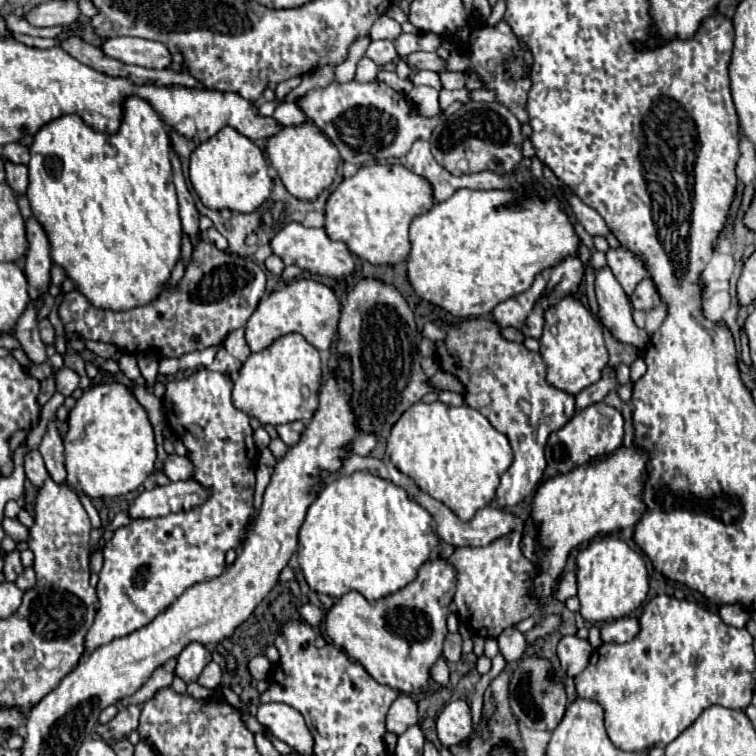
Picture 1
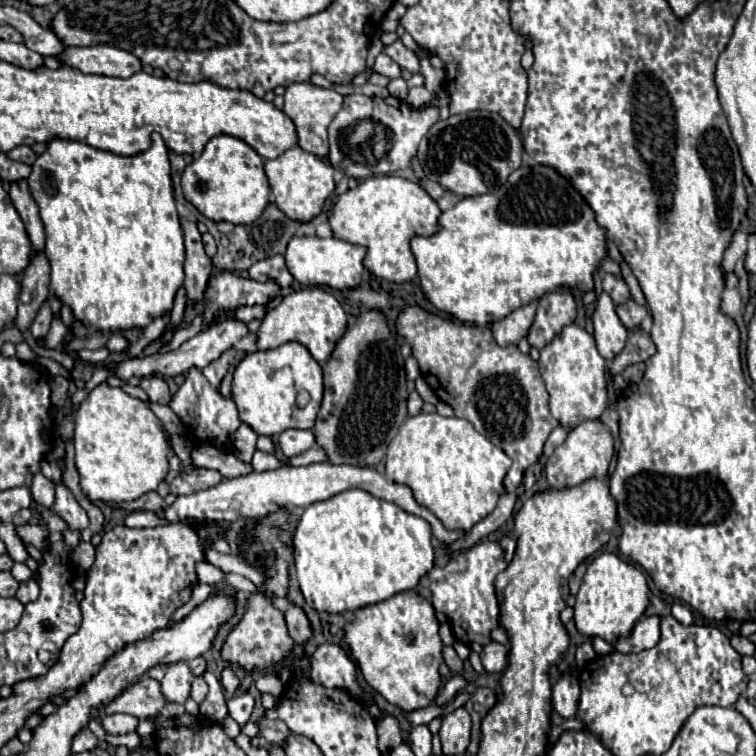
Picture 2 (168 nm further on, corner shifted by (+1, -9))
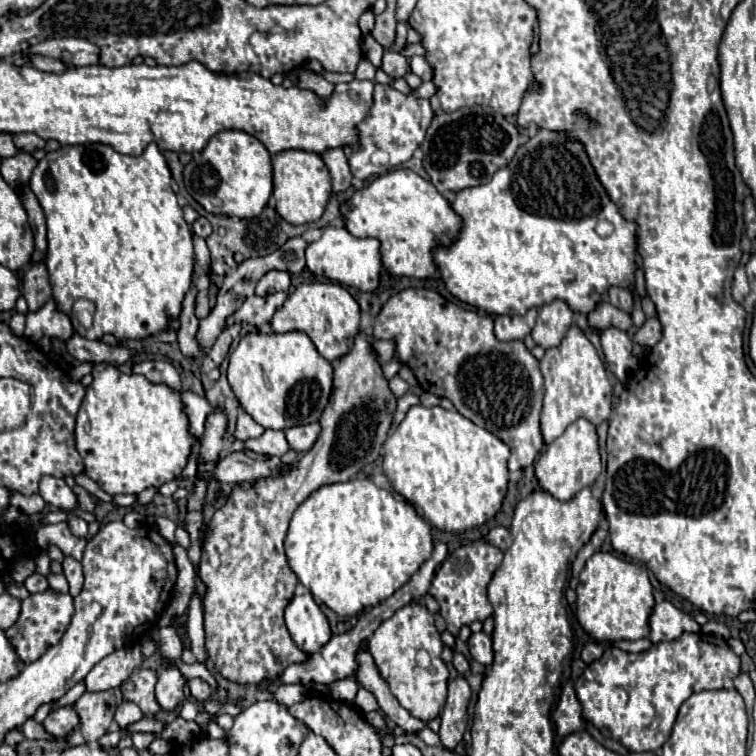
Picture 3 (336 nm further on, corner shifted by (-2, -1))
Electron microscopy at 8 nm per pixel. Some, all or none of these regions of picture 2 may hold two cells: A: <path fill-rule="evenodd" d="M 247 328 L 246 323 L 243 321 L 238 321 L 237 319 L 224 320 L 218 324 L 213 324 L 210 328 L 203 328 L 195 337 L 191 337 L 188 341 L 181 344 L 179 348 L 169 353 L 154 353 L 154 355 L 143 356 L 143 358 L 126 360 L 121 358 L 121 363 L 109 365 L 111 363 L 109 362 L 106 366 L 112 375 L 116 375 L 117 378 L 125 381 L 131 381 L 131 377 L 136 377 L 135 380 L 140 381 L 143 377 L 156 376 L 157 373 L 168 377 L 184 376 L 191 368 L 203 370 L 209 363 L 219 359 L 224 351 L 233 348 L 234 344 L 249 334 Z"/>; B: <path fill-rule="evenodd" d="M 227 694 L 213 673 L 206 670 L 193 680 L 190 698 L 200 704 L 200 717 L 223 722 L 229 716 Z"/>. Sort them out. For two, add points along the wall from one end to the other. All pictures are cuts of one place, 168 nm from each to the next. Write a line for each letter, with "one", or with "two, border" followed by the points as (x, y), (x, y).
A: one
B: two, border (203, 675), (208, 691), (200, 704)

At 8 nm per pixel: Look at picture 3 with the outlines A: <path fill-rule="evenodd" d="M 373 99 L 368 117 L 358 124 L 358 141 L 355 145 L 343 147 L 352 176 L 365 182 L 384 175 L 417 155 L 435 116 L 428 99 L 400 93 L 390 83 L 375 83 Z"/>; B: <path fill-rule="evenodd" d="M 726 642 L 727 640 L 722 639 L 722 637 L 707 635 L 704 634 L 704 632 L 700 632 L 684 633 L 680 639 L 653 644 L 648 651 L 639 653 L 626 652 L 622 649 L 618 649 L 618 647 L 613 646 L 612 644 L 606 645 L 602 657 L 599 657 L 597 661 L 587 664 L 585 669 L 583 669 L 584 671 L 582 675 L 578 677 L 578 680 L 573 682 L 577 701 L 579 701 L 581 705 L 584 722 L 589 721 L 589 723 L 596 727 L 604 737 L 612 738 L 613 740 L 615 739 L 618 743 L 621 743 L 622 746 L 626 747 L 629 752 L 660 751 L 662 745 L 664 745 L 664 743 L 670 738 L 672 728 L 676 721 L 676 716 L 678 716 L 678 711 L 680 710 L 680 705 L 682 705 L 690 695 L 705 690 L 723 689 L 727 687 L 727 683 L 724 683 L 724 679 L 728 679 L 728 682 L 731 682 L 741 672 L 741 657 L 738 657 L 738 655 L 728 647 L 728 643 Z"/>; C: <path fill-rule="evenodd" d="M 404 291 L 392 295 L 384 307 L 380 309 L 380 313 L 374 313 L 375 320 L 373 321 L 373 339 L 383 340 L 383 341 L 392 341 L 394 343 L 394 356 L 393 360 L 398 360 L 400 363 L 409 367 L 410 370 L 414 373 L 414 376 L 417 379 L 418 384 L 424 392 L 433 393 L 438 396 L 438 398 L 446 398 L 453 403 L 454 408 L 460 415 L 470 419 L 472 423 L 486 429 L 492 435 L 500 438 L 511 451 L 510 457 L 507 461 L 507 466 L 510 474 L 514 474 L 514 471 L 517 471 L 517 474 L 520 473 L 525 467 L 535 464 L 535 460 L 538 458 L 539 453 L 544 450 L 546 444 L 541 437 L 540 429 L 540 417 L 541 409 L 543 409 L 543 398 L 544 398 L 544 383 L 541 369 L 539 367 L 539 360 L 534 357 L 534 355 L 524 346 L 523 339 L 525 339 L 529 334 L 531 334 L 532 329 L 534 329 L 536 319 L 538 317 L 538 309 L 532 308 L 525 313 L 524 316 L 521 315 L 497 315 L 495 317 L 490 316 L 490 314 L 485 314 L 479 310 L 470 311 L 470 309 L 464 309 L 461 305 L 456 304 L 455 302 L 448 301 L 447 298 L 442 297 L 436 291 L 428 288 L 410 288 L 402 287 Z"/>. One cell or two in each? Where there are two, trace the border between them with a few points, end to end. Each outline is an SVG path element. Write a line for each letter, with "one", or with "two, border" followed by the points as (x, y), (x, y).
A: one
B: one
C: two, border (494, 317), (492, 319), (492, 331), (496, 337), (500, 340), (517, 339), (522, 341)

